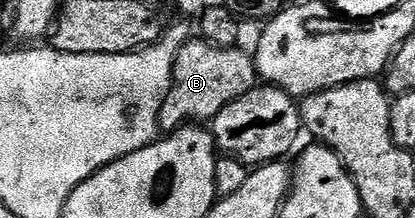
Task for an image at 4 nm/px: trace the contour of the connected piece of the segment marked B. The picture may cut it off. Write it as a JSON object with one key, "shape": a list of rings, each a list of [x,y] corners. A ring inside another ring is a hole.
{"shape":[[[192,37],[187,40],[187,44],[175,54],[171,88],[161,105],[159,126],[164,132],[170,133],[176,127],[191,125],[196,121],[210,121],[214,119],[217,113],[221,113],[221,109],[225,109],[225,105],[237,101],[237,97],[249,93],[257,86],[254,58],[248,52],[246,55],[245,52],[239,50],[238,46],[220,48],[212,43],[207,43],[202,37]]]}

